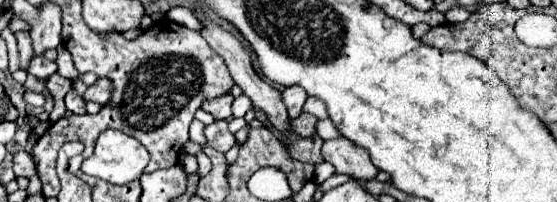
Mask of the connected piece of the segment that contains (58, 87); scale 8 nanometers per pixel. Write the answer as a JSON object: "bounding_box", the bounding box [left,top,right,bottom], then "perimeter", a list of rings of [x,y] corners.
{"bounding_box":[47,75,71,121],"perimeter":[[[51,75],[47,79],[47,89],[51,95],[55,95],[55,121],[65,113],[65,107],[63,107],[63,99],[67,95],[67,91],[71,89],[71,81],[61,77],[61,75]]]}

